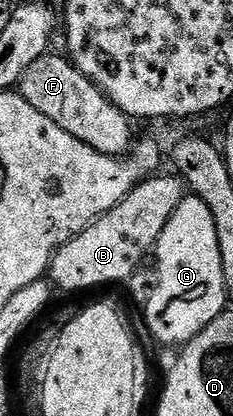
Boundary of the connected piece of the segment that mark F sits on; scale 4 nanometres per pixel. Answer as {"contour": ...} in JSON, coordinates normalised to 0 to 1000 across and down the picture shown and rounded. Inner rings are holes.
{"contour":[[[202,127],[99,175],[82,202],[86,228],[167,272],[219,281],[253,310],[288,310],[305,329],[339,329],[425,368],[524,375],[558,361],[579,322],[554,308],[558,279],[528,274],[365,178],[313,159],[275,130]]]}

